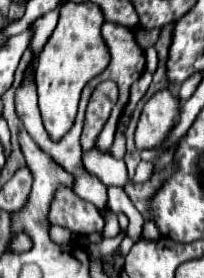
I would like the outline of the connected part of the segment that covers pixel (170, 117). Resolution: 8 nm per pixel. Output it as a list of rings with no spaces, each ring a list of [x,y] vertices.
[[[159,90],[145,104],[137,130],[135,146],[137,150],[151,150],[165,142],[169,132],[175,126],[175,120],[181,112],[181,100],[171,90]]]

